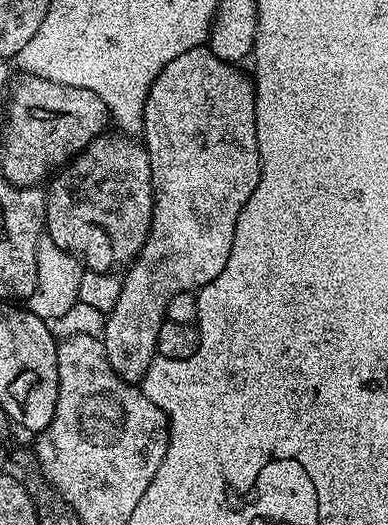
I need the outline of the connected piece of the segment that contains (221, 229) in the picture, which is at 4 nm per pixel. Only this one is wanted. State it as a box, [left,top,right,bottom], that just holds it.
[103,47,260,386]

